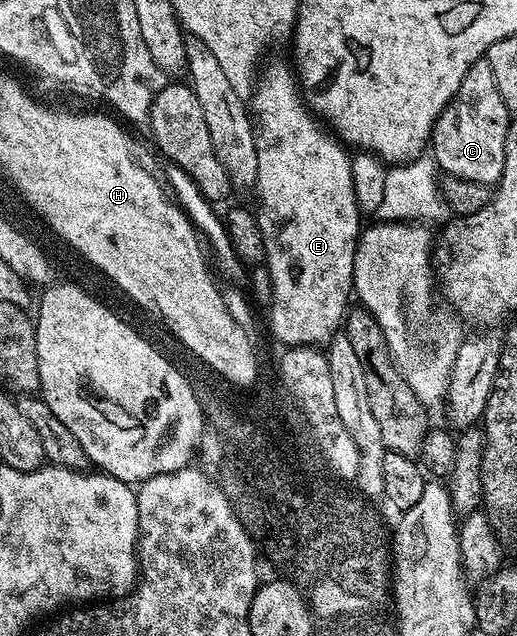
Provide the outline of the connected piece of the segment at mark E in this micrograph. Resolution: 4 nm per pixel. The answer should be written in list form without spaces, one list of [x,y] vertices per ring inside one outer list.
[[[271,62],[258,71],[251,88],[249,113],[257,144],[257,180],[253,190],[259,193],[257,213],[261,236],[265,236],[265,265],[273,280],[271,330],[287,348],[323,344],[340,329],[349,310],[347,301],[353,298],[353,260],[361,233],[361,211],[353,196],[352,155],[309,109],[296,71],[283,62]]]

